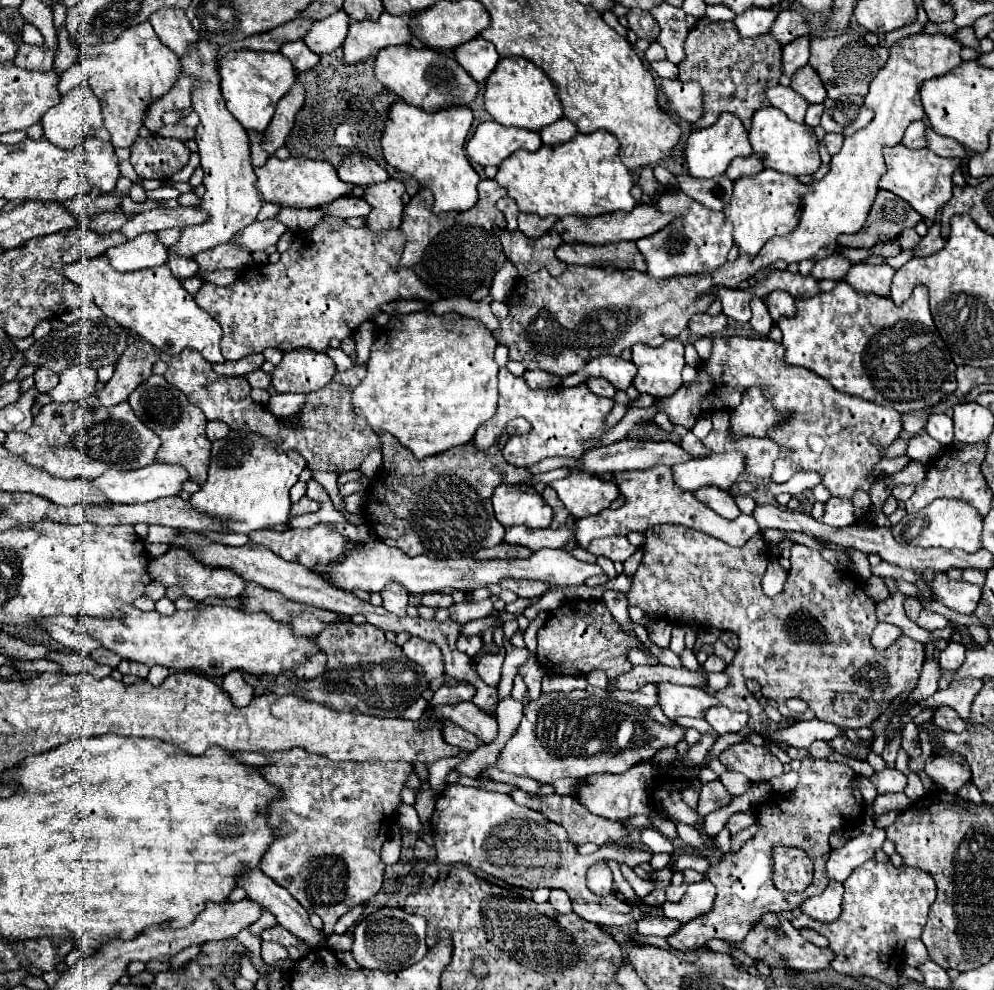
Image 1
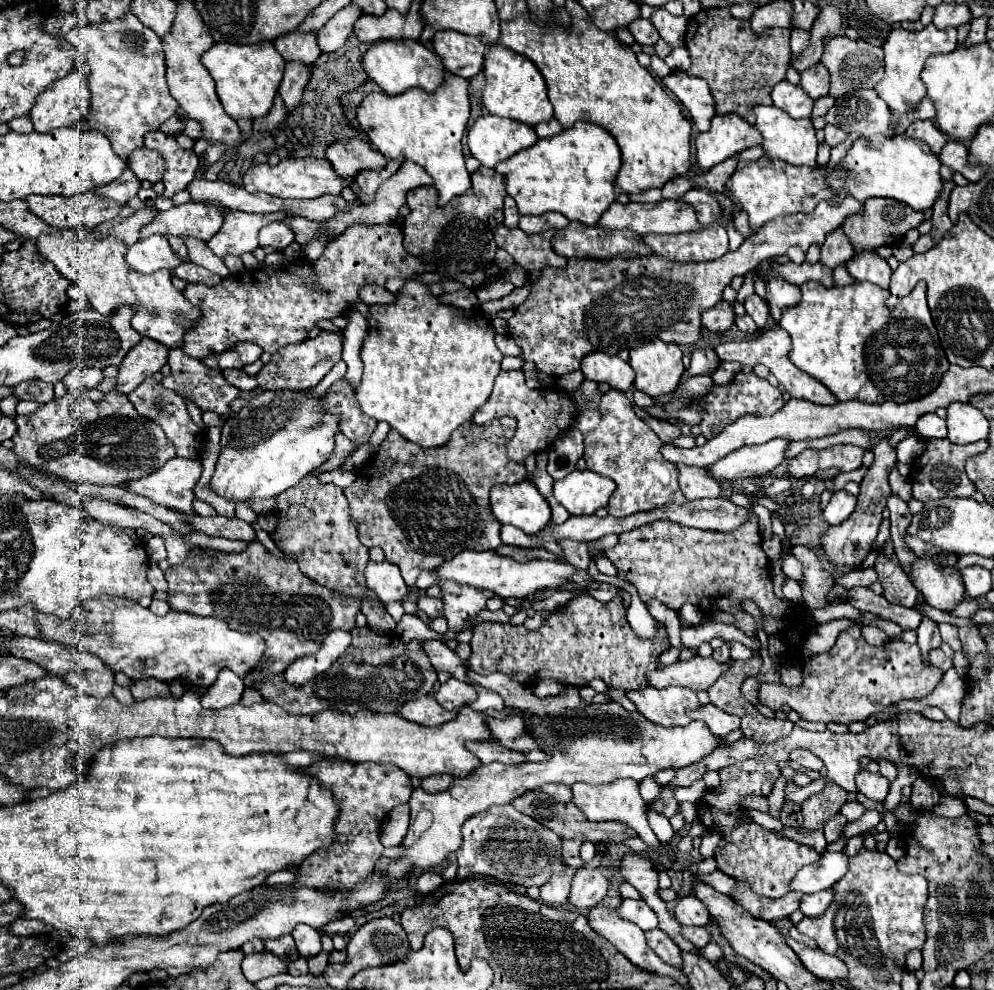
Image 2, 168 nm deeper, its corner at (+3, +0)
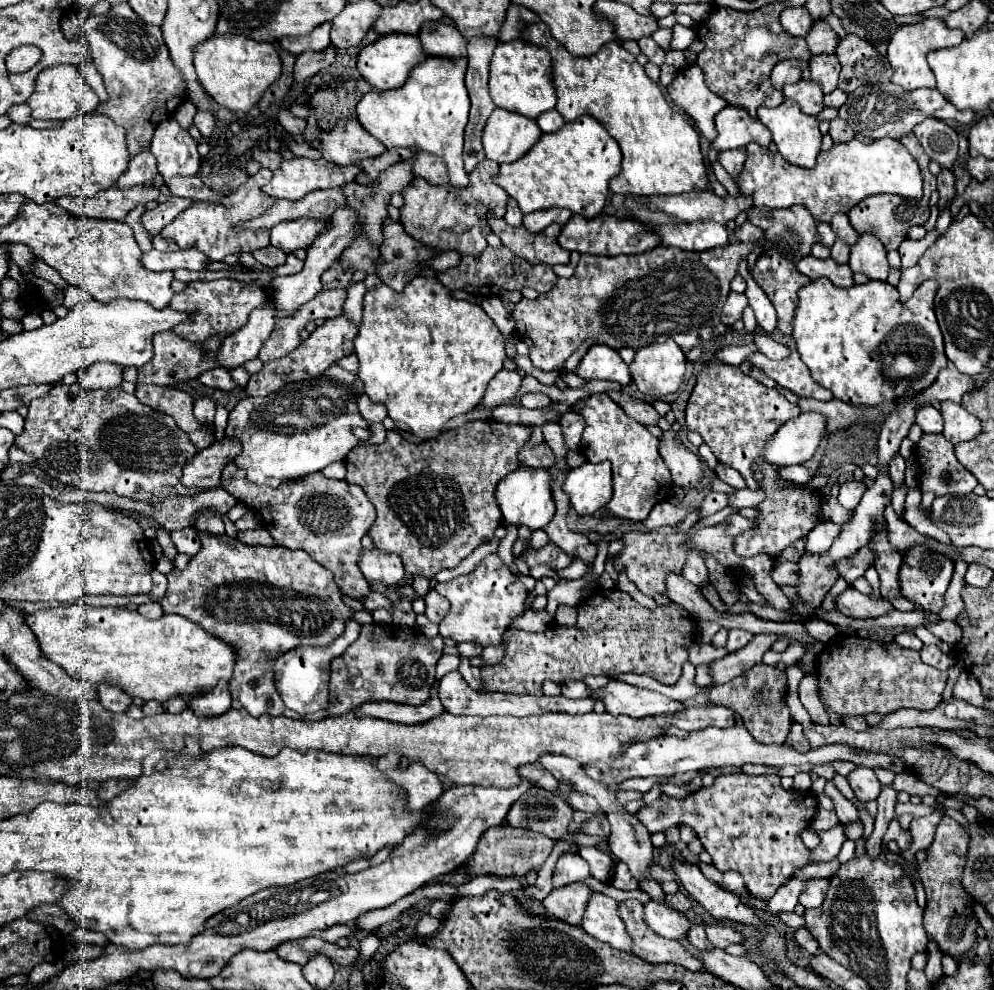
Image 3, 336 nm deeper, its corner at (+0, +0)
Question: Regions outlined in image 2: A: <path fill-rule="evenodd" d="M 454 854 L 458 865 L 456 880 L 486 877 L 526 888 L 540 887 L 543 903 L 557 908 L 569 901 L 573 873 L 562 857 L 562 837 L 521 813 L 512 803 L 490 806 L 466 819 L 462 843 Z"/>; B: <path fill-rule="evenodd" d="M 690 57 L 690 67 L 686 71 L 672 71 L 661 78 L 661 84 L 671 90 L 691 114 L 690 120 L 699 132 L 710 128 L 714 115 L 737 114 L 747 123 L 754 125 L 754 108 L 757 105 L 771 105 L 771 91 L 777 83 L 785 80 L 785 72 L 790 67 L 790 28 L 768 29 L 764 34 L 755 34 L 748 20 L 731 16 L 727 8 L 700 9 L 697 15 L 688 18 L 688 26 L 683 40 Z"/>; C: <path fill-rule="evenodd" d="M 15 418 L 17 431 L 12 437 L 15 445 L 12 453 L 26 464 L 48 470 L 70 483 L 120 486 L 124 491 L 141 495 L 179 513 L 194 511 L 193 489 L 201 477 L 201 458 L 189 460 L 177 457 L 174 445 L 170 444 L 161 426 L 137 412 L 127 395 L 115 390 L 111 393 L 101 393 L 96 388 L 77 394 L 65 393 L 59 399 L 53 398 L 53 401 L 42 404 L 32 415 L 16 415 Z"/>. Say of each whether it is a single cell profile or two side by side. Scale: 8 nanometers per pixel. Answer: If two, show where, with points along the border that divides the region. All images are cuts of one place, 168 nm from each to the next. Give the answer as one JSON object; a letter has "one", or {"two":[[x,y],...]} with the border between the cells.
{"A":{"two":[[568,871],[552,875],[540,887]]},"B":{"two":[[685,72],[699,76],[707,83],[709,92],[713,97],[713,108],[716,113]]},"C":{"two":[[175,456],[169,458],[153,472],[127,480],[120,486]]}}

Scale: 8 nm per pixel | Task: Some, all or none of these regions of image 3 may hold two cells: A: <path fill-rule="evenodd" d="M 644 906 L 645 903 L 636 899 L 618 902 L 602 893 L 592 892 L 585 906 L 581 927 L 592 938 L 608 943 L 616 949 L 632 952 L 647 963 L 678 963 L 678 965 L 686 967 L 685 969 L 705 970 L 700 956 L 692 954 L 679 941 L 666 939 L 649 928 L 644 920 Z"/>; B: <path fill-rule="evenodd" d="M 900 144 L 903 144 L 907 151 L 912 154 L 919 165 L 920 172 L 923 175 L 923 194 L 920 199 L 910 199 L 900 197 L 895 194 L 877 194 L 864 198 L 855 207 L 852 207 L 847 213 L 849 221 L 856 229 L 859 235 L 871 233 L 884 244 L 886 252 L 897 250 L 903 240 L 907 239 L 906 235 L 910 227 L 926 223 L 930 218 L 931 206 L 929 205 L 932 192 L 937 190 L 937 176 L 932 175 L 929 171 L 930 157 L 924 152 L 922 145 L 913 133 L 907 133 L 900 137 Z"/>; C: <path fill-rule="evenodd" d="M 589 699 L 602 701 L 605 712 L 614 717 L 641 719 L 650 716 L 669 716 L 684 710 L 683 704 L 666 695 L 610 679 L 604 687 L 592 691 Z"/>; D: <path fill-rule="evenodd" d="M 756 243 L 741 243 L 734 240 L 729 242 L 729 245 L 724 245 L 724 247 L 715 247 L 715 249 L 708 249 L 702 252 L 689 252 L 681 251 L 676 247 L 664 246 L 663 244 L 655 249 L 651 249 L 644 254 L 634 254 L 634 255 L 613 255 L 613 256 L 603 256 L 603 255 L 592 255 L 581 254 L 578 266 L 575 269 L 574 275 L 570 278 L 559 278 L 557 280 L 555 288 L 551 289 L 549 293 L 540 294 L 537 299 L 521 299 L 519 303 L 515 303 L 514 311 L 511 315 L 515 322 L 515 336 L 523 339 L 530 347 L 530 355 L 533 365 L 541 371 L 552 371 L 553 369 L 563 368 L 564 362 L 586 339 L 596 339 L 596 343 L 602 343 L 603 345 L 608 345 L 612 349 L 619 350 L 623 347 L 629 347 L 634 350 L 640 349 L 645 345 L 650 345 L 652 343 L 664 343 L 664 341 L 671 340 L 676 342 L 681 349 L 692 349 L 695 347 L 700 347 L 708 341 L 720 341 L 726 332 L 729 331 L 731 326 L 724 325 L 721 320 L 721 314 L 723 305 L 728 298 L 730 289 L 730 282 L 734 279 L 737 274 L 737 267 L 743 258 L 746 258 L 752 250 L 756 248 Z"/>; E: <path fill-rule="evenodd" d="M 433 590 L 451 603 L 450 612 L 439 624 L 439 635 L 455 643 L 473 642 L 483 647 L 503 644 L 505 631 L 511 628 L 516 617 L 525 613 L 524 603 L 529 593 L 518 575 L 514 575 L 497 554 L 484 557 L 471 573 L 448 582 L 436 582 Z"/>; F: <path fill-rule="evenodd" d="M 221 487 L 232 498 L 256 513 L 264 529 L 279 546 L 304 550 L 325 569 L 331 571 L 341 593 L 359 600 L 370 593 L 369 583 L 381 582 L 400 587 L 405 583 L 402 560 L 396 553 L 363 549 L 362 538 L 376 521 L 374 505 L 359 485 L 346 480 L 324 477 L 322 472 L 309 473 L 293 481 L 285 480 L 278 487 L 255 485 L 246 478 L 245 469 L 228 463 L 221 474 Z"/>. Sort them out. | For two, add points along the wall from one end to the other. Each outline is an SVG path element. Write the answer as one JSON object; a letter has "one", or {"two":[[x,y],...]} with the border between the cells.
{"A":{"two":[[619,902],[616,905],[616,911],[631,939],[631,951]]},"B":"one","C":"one","D":"one","E":"one","F":{"two":[[362,547],[357,564],[361,573],[369,582]]}}

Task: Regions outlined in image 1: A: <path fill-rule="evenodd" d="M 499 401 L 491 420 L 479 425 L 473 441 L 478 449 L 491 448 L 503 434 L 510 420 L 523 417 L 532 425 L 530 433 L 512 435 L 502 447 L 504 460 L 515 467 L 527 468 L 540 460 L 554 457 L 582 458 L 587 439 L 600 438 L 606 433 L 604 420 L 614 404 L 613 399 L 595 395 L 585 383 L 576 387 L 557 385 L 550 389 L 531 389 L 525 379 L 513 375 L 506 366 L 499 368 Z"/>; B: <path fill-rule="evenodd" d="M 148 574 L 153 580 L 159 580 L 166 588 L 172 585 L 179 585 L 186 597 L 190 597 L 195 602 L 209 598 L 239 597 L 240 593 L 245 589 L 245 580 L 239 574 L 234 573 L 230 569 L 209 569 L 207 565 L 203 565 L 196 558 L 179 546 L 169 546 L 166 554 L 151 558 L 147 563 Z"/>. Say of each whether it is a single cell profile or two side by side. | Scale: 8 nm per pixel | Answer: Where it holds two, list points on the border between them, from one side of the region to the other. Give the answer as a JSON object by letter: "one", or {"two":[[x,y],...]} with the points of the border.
{"A":"one","B":"one"}

